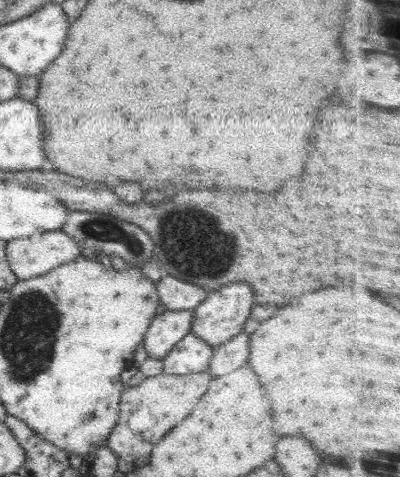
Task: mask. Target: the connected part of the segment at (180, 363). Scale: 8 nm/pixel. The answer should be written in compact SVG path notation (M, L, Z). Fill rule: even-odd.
M190 332L163 358L163 372L185 375L206 371L213 354L214 347Z

